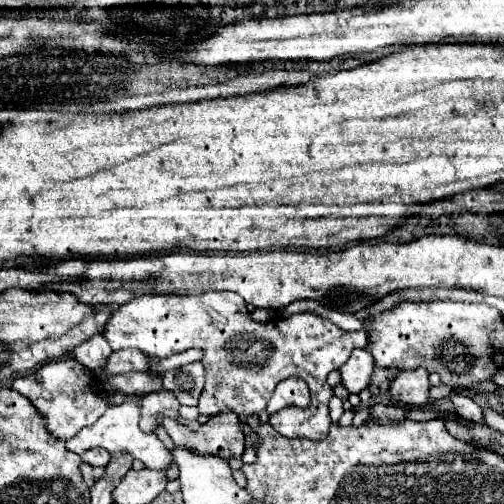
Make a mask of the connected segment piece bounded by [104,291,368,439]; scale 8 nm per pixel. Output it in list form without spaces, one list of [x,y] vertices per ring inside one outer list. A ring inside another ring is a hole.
[[[218,291],[218,293],[204,293],[204,295],[142,295],[134,297],[130,303],[122,305],[108,321],[108,329],[104,329],[104,337],[114,351],[134,347],[152,357],[170,357],[182,353],[186,349],[198,347],[204,351],[202,365],[206,367],[206,385],[200,395],[198,411],[202,415],[218,415],[226,409],[236,411],[242,421],[248,421],[252,415],[260,415],[266,409],[276,385],[288,377],[304,379],[310,387],[312,399],[310,407],[298,411],[292,409],[292,421],[288,423],[274,423],[274,427],[286,437],[306,437],[306,439],[324,439],[330,429],[330,415],[328,403],[334,397],[334,389],[328,385],[326,377],[330,371],[340,369],[344,361],[348,361],[352,349],[368,345],[368,333],[362,331],[344,331],[336,327],[332,321],[322,319],[318,315],[300,313],[288,319],[270,319],[268,323],[258,323],[244,311],[244,301],[232,291]]]

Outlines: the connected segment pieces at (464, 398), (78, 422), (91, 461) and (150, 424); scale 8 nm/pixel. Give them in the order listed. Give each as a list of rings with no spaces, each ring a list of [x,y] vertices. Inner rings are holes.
[[[454,393],[452,395],[452,403],[454,403],[454,409],[460,417],[464,419],[470,419],[470,421],[484,421],[482,419],[482,409],[464,393]]]
[[[58,359],[58,361],[46,363],[32,375],[14,379],[12,389],[28,397],[32,405],[40,409],[40,413],[44,413],[48,431],[56,433],[56,437],[60,439],[74,437],[82,427],[92,425],[92,421],[98,421],[100,413],[108,409],[108,405],[102,401],[98,393],[98,385],[94,381],[92,371],[74,359]]]
[[[88,449],[88,451],[82,453],[82,461],[88,463],[88,465],[92,465],[92,467],[98,467],[98,465],[106,467],[108,461],[110,461],[110,457],[108,457],[108,453],[104,449]]]
[[[160,391],[160,393],[150,393],[148,397],[140,399],[142,405],[142,417],[140,417],[140,429],[144,433],[154,433],[158,427],[158,421],[162,419],[162,413],[166,411],[178,411],[180,403],[170,391]]]

